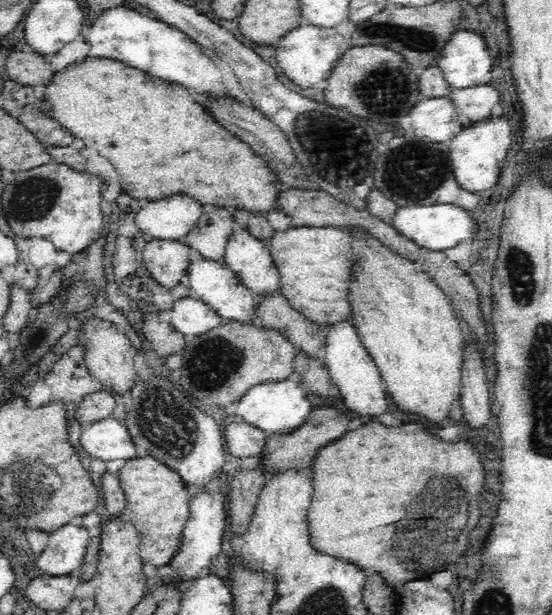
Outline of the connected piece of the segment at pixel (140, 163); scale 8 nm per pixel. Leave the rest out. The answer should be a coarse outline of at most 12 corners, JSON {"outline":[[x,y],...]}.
{"outline":[[68,63],[46,111],[128,195],[274,233],[276,174],[184,86]]}

